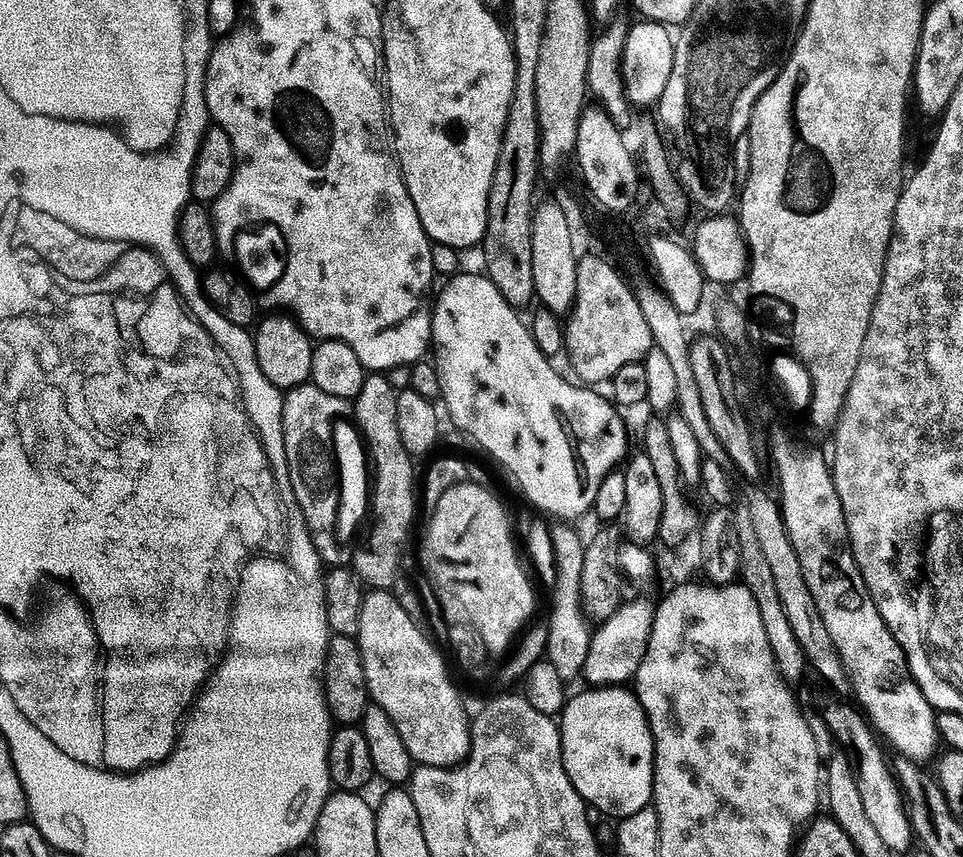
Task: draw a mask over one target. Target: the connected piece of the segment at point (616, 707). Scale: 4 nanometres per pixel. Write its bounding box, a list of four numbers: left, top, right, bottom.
[560,686,656,820]

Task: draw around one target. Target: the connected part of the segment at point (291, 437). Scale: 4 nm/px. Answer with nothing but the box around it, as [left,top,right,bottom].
[284,382,342,566]

